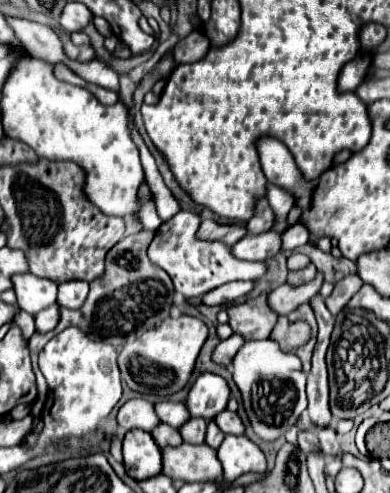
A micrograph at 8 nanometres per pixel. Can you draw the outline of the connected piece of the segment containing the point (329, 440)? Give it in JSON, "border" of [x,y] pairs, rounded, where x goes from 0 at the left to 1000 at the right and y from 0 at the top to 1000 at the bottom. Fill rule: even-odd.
{"border":[[[844,864],[833,872],[813,872],[813,888],[818,888],[818,901],[823,901],[823,917],[838,925],[838,929],[859,929],[869,921],[869,892],[864,892],[864,880],[859,872]]]}

